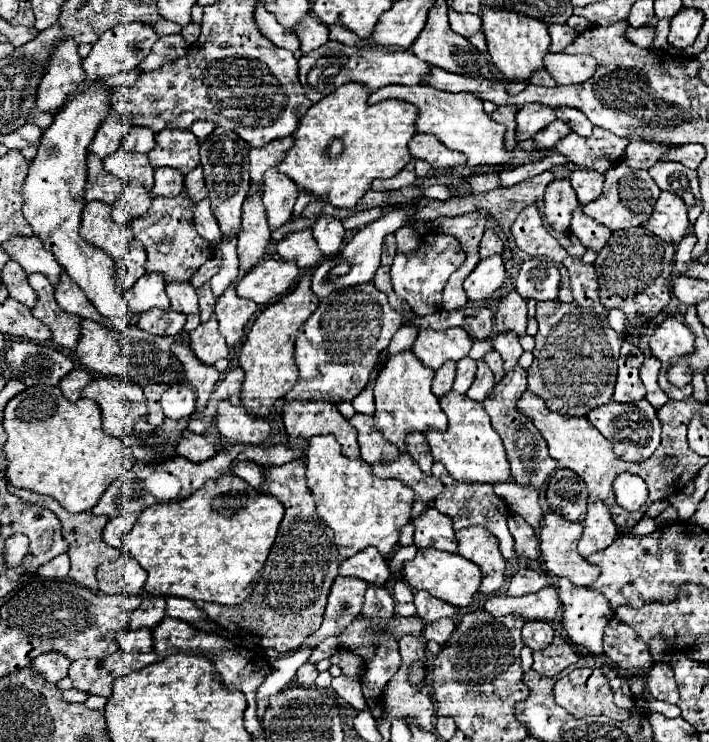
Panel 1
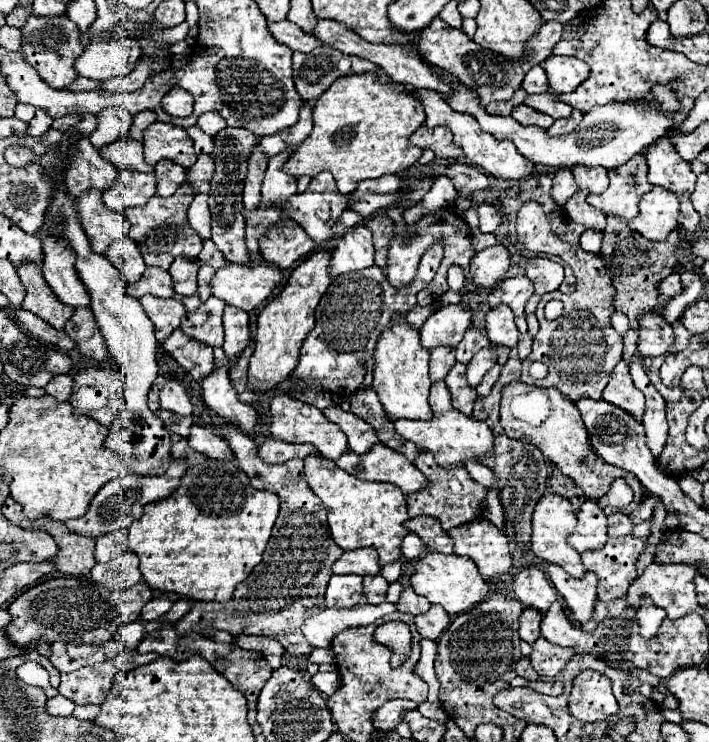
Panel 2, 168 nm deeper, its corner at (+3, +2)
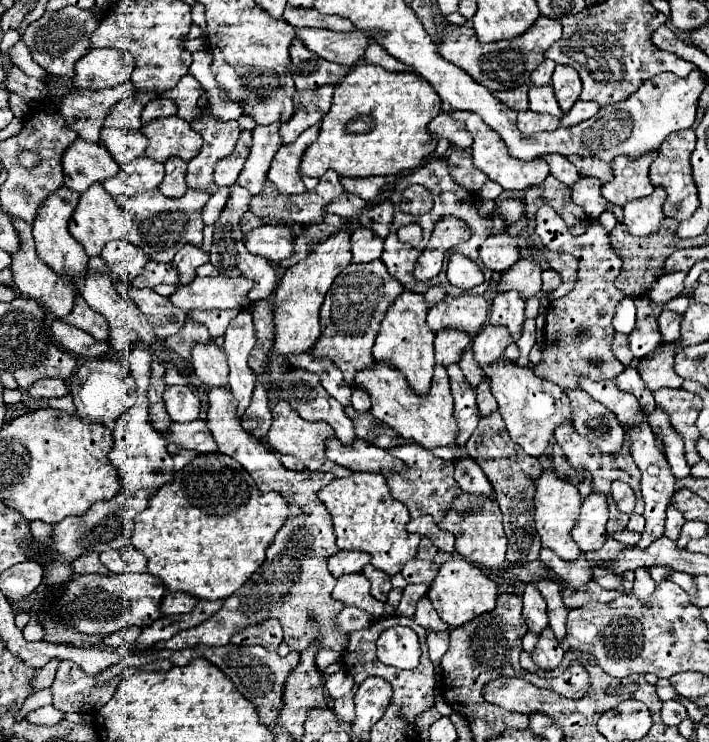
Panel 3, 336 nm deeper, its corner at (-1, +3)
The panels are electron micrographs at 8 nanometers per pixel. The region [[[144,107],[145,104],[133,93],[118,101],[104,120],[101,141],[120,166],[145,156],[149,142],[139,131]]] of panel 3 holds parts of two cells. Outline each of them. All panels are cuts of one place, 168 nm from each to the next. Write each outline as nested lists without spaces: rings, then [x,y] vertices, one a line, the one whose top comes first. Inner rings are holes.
[[[136,93],[122,98],[106,116],[104,128],[139,130],[142,127],[141,113],[144,107],[145,104],[137,98]]]
[[[102,128],[101,141],[120,166],[145,156],[148,139],[139,130]]]

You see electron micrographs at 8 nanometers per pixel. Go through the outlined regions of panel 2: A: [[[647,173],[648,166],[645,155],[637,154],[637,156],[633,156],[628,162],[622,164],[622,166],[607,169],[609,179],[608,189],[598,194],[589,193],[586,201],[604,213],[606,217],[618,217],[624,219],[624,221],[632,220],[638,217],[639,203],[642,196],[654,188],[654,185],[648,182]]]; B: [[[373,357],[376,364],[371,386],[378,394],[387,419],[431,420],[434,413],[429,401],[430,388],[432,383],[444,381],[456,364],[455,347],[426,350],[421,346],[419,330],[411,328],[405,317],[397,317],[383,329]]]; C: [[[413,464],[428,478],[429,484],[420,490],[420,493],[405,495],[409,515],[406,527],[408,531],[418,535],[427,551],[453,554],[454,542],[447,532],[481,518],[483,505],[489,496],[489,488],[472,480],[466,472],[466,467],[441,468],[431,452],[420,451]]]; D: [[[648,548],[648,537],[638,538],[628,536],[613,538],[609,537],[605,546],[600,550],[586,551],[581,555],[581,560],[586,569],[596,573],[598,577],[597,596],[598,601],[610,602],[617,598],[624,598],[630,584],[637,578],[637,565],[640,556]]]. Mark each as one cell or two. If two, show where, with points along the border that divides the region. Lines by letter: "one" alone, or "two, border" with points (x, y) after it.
A: one
B: two, border (431, 351), (428, 358), (428, 376), (432, 382)
C: two, border (409, 517), (421, 514), (433, 516), (446, 532)
D: one

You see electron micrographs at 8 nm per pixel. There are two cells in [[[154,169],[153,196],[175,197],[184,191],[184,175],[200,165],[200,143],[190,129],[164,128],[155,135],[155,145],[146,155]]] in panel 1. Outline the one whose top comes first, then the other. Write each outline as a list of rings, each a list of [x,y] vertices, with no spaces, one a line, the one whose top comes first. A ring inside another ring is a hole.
[[[164,128],[155,135],[155,145],[146,155],[152,168],[168,167],[187,175],[200,165],[200,143],[190,129]]]
[[[168,167],[154,168],[153,196],[175,197],[184,191],[184,174]]]

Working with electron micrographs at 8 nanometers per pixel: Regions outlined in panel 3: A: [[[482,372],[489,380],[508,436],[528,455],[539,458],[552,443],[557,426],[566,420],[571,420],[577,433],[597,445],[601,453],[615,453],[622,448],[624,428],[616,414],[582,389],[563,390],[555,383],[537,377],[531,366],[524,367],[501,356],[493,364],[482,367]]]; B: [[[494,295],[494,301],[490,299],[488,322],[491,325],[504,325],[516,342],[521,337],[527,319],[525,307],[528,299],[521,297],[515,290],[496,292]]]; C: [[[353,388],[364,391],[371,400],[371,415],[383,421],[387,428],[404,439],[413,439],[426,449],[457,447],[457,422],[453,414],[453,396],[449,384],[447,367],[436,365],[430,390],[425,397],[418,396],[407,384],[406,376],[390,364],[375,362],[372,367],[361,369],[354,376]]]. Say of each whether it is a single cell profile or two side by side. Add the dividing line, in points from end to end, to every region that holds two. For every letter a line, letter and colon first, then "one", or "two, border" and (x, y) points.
A: two, border (565, 390), (565, 395), (569, 400), (572, 412), (571, 419)
B: one
C: one

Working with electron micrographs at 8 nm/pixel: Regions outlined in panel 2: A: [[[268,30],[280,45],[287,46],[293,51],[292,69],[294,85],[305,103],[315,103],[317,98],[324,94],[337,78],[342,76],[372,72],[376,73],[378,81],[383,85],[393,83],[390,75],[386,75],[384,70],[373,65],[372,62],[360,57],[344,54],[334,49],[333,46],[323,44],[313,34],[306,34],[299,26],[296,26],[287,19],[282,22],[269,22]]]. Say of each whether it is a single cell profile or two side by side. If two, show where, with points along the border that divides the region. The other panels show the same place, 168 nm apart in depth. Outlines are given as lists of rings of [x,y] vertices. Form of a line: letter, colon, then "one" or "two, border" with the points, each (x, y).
A: two, border (322, 44), (317, 45), (308, 52), (293, 51)

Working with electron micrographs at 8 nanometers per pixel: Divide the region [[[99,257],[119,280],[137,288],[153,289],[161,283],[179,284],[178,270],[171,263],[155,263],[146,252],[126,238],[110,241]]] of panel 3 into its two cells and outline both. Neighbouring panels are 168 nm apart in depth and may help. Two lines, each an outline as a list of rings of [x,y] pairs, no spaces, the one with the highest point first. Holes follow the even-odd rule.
[[[126,238],[107,243],[99,257],[104,260],[114,276],[118,276],[121,282],[127,284],[142,273],[149,260],[145,251],[130,243]]]
[[[148,260],[142,273],[136,276],[129,285],[153,289],[161,283],[177,286],[179,284],[178,270],[171,263],[155,263],[155,261]]]

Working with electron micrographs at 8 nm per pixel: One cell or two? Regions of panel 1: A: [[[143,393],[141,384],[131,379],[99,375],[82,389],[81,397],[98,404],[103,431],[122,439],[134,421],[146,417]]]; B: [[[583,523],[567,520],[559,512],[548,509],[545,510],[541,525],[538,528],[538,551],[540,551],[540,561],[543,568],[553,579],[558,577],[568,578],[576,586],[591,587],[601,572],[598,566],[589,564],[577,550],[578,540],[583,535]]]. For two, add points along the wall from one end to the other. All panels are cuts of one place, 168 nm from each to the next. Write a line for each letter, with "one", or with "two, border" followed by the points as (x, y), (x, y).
A: one
B: one

